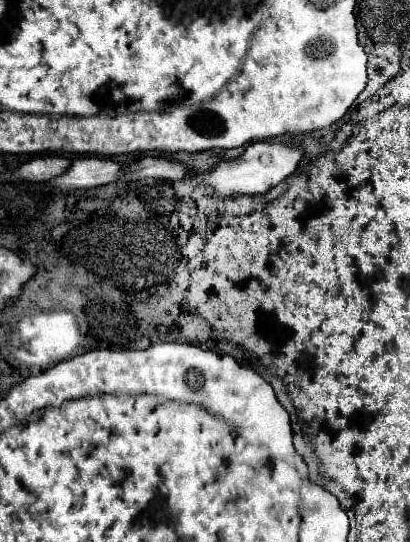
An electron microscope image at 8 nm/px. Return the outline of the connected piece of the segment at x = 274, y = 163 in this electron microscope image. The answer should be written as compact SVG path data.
M255 142L239 158L219 162L207 176L205 184L215 188L221 196L231 194L263 194L281 180L285 180L301 162L303 148L301 144L291 142Z

